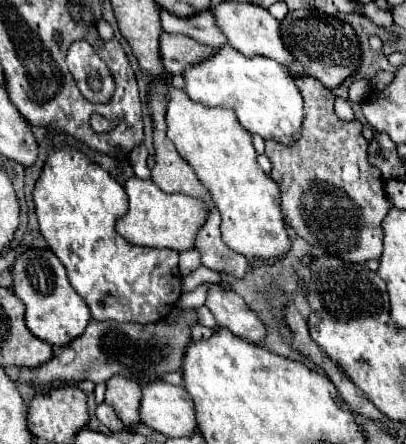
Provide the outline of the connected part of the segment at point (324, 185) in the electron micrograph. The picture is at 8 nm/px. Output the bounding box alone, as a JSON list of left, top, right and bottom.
[264,76,390,262]

